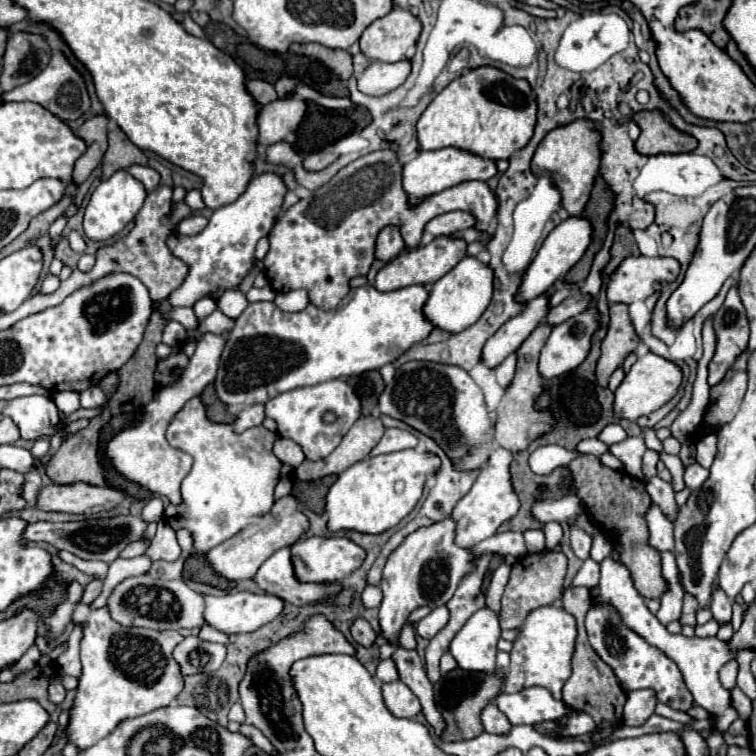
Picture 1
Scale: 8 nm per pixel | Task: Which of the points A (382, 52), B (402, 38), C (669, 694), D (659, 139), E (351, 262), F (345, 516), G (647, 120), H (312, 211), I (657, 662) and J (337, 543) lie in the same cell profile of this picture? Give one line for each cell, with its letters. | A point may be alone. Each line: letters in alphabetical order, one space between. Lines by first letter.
A B
C I
D G
E H
F
J

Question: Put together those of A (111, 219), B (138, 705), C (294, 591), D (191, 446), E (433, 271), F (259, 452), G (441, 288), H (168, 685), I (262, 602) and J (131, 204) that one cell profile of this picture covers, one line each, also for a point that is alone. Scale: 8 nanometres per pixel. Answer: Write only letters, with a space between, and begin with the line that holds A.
A J
B H
C
D F
E
G
I

